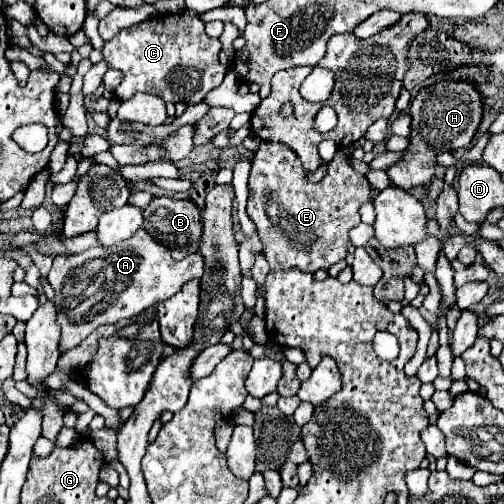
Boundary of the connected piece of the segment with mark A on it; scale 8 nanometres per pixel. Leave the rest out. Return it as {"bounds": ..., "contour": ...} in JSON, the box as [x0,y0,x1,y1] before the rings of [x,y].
{"bounds":[49,228,203,352],"contour":[[[139,228],[131,238],[123,240],[121,244],[115,244],[113,248],[89,248],[79,254],[69,256],[55,256],[53,268],[49,272],[49,284],[55,290],[55,308],[59,314],[59,326],[61,326],[61,352],[67,352],[69,348],[75,348],[83,338],[87,338],[97,326],[119,322],[121,318],[131,318],[143,310],[147,310],[153,304],[159,304],[173,296],[183,284],[187,284],[193,278],[201,278],[203,274],[203,256],[199,252],[185,256],[185,260],[173,260],[169,250],[155,242],[145,228]]]}

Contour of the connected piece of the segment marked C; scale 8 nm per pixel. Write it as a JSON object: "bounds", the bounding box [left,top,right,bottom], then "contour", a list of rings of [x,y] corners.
{"bounds":[103,10,225,104],"contour":[[[193,10],[157,14],[155,18],[121,30],[103,46],[103,58],[109,68],[119,68],[123,72],[123,80],[115,90],[119,100],[129,100],[137,92],[147,92],[173,104],[197,104],[223,82],[225,66],[219,64],[219,52],[221,42],[205,34],[205,24]]]}

